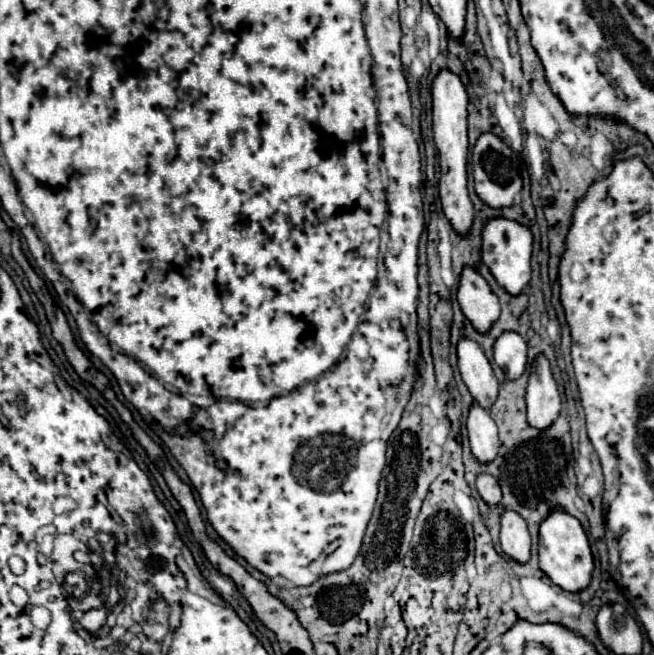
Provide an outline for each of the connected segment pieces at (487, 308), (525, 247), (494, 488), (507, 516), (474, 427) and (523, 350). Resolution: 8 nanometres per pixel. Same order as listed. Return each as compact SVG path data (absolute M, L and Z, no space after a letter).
M471 267L463 269L457 289L457 301L463 315L479 333L487 333L487 329L491 329L491 325L499 319L501 309L497 295L491 291L487 281Z
M489 219L483 229L483 263L491 269L497 283L511 295L519 295L531 279L531 231L509 219Z
M483 473L483 475L477 477L477 491L489 507L497 507L501 503L501 489L491 475Z
M505 511L501 515L501 549L517 563L527 563L531 557L531 537L527 523L515 511Z
M473 403L467 417L467 435L471 443L471 453L481 465L487 465L497 457L499 451L497 425L491 419L491 415L477 403Z
M507 331L495 343L495 363L507 379L519 379L527 365L527 343L519 333Z

